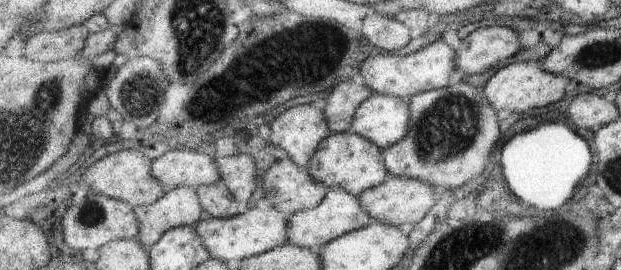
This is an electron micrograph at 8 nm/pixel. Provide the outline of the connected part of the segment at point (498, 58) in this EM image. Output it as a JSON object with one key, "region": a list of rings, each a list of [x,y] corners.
{"region":[[[500,26],[479,28],[462,38],[460,44],[456,50],[456,70],[471,76],[483,74],[521,50],[518,33]]]}

